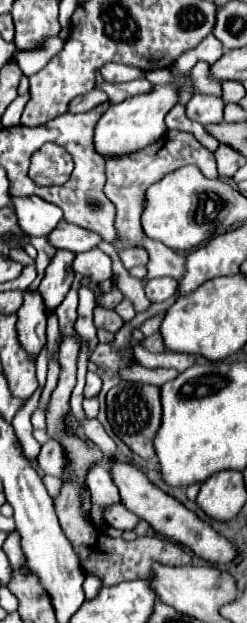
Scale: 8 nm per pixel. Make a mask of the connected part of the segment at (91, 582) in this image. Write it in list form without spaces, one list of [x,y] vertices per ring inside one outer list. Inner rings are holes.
[[[87,575],[87,579],[85,579],[85,601],[91,601],[99,593],[99,589],[101,589],[101,581],[97,577]]]

